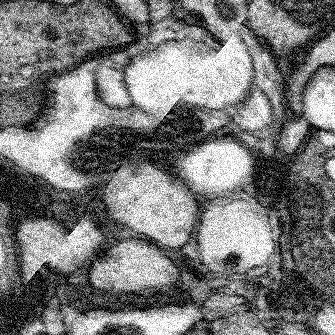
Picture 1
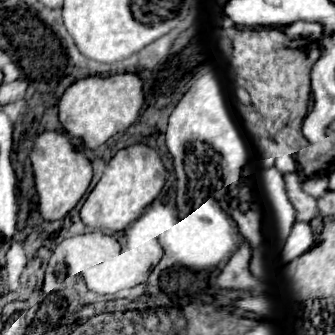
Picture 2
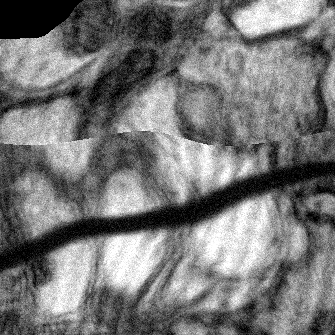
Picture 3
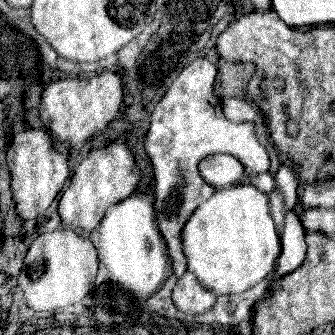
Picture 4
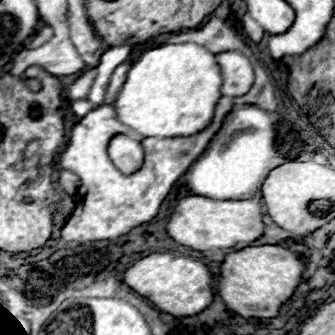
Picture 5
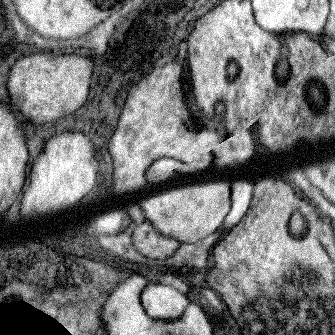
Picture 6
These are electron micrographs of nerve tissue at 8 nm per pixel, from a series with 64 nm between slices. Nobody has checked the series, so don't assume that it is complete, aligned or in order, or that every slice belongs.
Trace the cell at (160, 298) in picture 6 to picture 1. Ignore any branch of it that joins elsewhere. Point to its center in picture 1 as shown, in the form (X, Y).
(330, 101)

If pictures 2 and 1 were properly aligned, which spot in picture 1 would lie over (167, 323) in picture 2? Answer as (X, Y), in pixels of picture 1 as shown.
(308, 198)

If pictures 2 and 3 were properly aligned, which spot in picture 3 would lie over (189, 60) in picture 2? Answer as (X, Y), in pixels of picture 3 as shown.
(127, 77)

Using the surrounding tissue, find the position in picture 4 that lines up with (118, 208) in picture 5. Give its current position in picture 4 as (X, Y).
(175, 124)

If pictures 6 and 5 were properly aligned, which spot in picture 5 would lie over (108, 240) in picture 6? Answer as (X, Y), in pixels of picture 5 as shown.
(272, 107)

